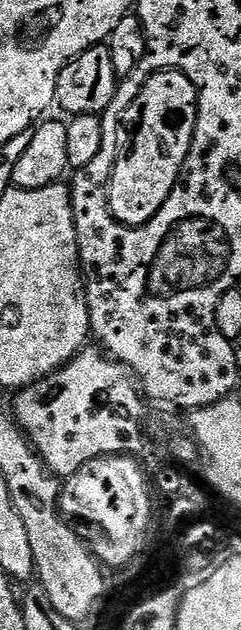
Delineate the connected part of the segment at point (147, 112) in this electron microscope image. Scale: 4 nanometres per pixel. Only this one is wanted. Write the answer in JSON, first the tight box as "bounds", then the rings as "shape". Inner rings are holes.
{"bounds":[109,69,199,225],"shape":[[[162,69],[141,87],[137,99],[121,119],[125,148],[111,172],[109,207],[123,225],[146,225],[169,199],[179,173],[191,153],[191,140],[199,121],[199,92],[176,69]]]}

